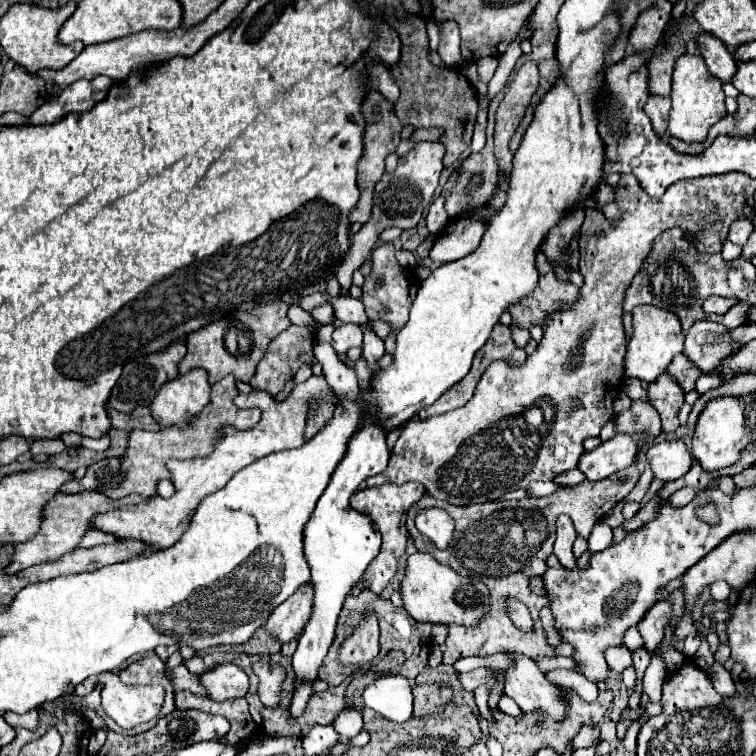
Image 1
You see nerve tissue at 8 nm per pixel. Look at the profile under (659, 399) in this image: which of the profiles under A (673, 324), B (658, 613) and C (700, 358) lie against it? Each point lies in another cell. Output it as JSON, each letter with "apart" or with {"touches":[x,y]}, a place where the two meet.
{"A":{"touches":[655,379]},"B":"apart","C":"apart"}

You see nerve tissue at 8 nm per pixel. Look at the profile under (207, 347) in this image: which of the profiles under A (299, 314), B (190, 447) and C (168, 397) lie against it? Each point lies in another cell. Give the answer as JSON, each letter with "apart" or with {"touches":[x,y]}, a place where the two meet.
{"A":{"touches":[288,316]},"B":{"touches":[224,377]},"C":{"touches":[202,369]}}

